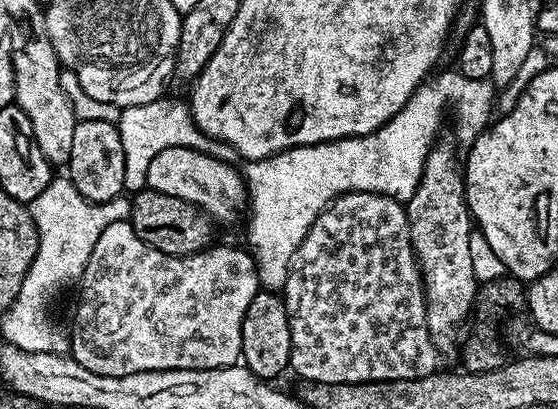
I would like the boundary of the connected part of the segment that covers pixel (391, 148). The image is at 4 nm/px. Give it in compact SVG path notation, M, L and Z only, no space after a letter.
M458 71L452 73L445 73L441 77L432 76L430 80L419 86L415 90L414 95L409 99L409 103L405 103L405 107L397 115L393 115L393 119L389 119L389 123L385 123L376 133L370 133L364 137L346 137L340 141L326 141L325 143L317 143L316 145L306 145L305 147L293 147L292 149L285 150L284 153L278 153L272 157L266 157L260 161L247 161L242 166L241 172L247 183L247 196L249 198L249 216L247 221L247 241L246 244L250 246L249 252L255 261L255 270L259 276L259 284L264 290L267 291L282 291L287 282L289 275L289 267L293 255L297 255L297 247L301 247L301 243L305 239L305 235L309 231L309 227L313 227L316 219L325 212L328 205L343 193L380 193L386 197L396 197L398 201L407 202L415 193L415 188L419 186L419 180L423 174L423 164L427 158L428 153L431 151L431 146L436 144L437 136L435 132L439 129L439 120L443 117L443 104L446 103L447 97L452 97L455 100L455 129L459 132L459 137L464 143L470 143L488 128L489 120L487 121L487 87L489 87L488 79L469 79L464 77Z

